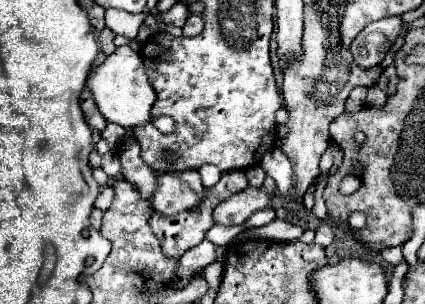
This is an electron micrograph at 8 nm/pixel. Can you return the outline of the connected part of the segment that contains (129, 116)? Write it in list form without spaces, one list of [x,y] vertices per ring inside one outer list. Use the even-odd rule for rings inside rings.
[[[126,45],[118,47],[112,55],[106,57],[104,63],[94,67],[88,73],[86,87],[90,89],[94,103],[106,121],[118,123],[124,129],[144,125],[150,121],[150,109],[156,101],[156,93],[148,83],[148,77],[144,71],[144,61],[142,61],[140,53],[132,51],[130,47],[126,47]]]

